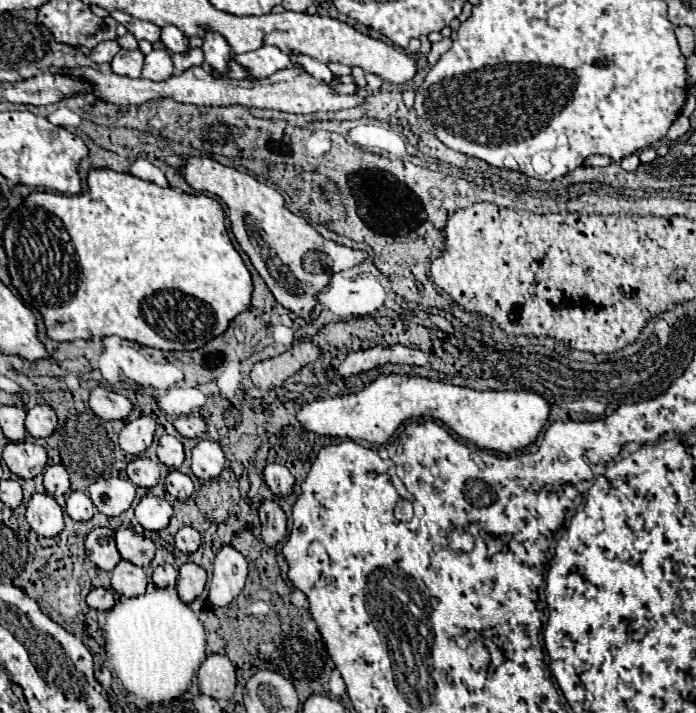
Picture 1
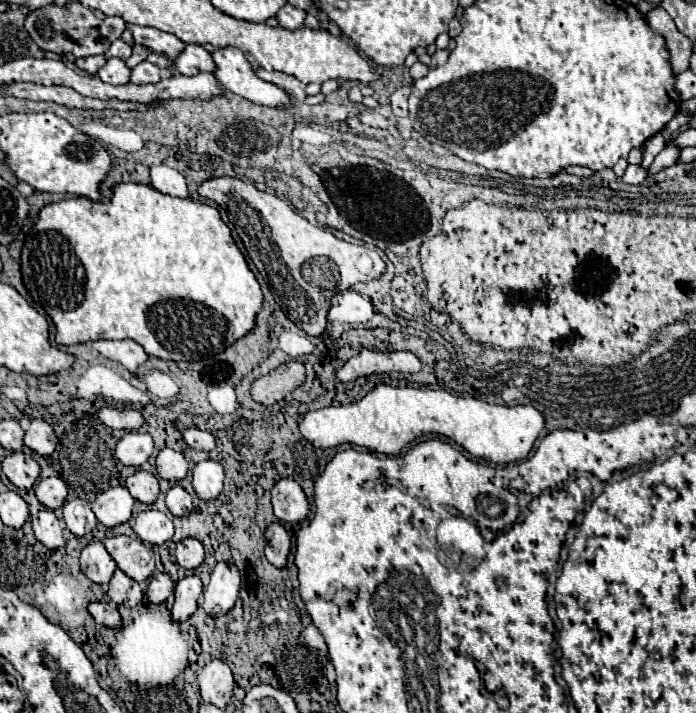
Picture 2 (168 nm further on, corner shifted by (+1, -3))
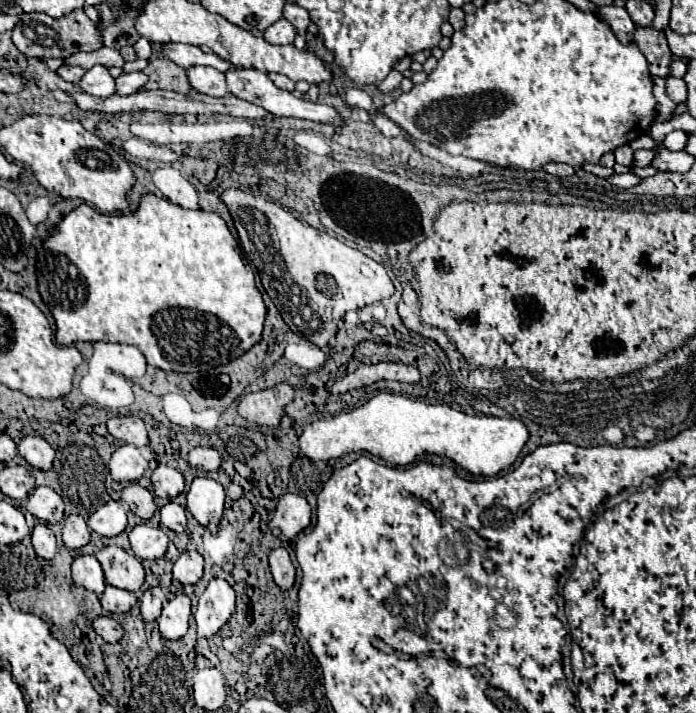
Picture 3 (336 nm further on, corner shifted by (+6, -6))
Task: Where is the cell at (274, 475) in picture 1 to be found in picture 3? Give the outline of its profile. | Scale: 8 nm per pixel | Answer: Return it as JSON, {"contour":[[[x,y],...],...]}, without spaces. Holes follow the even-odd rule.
{"contour":[[[284,493],[274,509],[274,517],[268,523],[272,535],[282,541],[292,541],[310,525],[310,505],[302,495]]]}

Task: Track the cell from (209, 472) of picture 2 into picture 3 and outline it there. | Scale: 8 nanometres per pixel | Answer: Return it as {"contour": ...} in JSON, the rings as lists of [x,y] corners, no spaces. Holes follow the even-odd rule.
{"contour":[[[196,477],[188,489],[188,511],[200,525],[216,531],[216,525],[224,511],[222,485],[210,477]]]}

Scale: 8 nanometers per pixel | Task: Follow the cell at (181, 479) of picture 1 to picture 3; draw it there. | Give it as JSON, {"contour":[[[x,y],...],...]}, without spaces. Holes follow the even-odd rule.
{"contour":[[[168,501],[168,503],[160,509],[160,513],[162,513],[162,523],[164,523],[168,529],[172,529],[172,531],[176,531],[176,533],[182,533],[182,531],[186,529],[186,511],[184,511],[178,503]]]}

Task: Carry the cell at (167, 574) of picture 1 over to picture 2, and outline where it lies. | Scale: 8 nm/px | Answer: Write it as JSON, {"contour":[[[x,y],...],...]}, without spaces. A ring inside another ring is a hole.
{"contour":[[[167,574],[153,576],[153,580],[149,582],[149,588],[145,592],[145,596],[151,604],[163,604],[171,594],[173,594],[173,582]]]}

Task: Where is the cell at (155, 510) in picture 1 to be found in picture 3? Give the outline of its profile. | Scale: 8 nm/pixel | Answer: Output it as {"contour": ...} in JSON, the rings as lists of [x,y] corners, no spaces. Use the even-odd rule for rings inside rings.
{"contour":[[[136,525],[128,533],[130,545],[136,557],[140,559],[160,559],[168,549],[168,535],[150,525]]]}

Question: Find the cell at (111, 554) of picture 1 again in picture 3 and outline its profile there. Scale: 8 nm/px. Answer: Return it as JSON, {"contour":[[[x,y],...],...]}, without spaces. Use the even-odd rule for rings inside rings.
{"contour":[[[80,555],[72,563],[72,577],[74,585],[82,585],[88,591],[94,591],[96,595],[102,595],[106,581],[102,575],[102,565],[94,555]]]}

